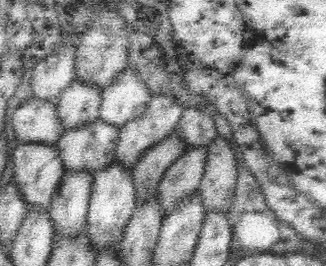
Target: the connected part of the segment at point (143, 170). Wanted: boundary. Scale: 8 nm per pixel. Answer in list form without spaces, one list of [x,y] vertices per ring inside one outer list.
[[[176,133],[159,142],[143,154],[131,172],[135,186],[136,206],[156,199],[160,181],[168,169],[187,151],[187,146]]]

